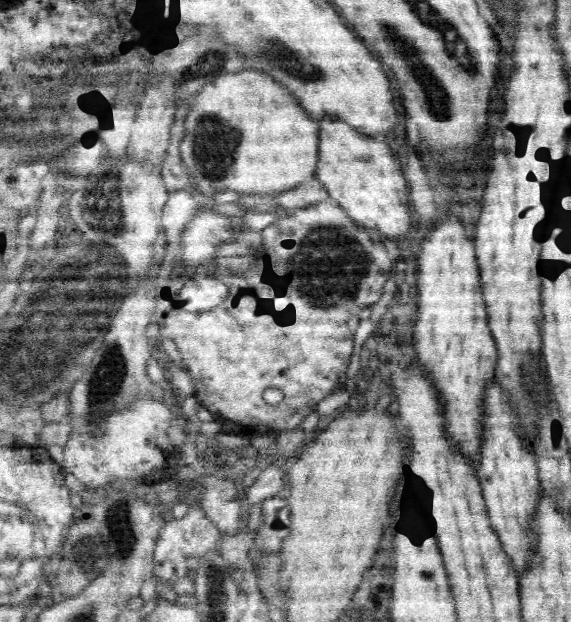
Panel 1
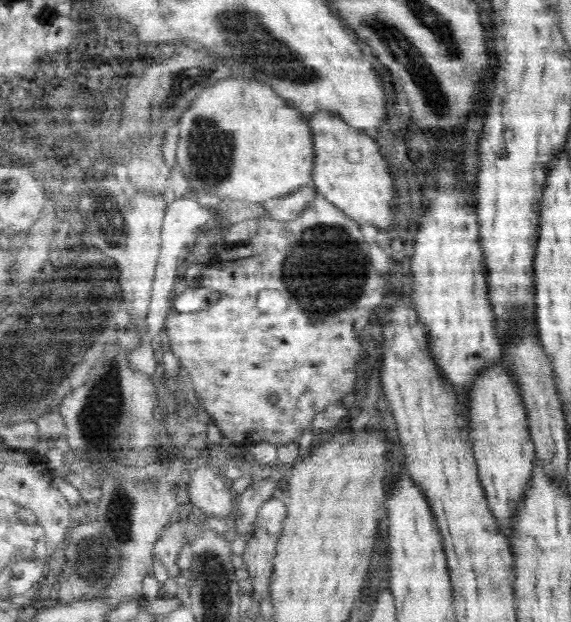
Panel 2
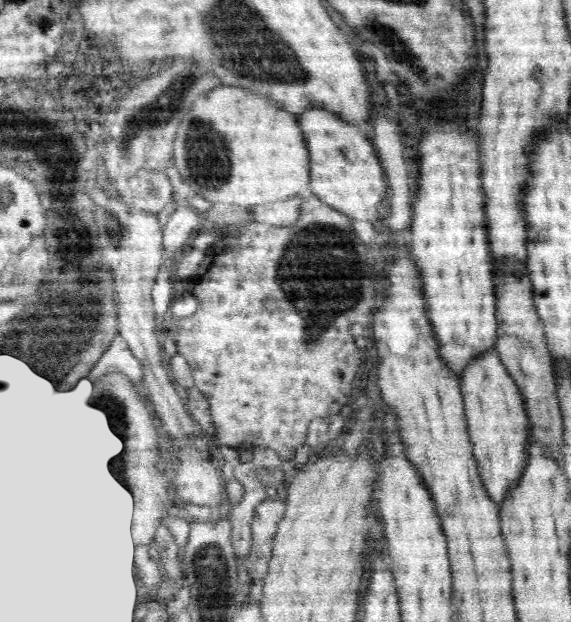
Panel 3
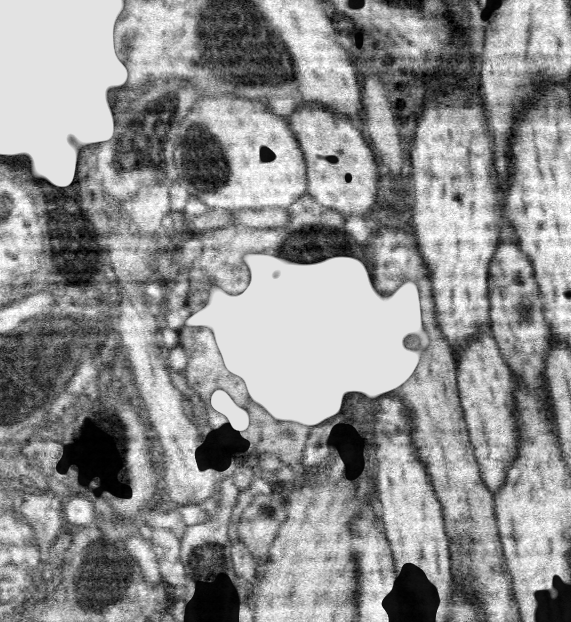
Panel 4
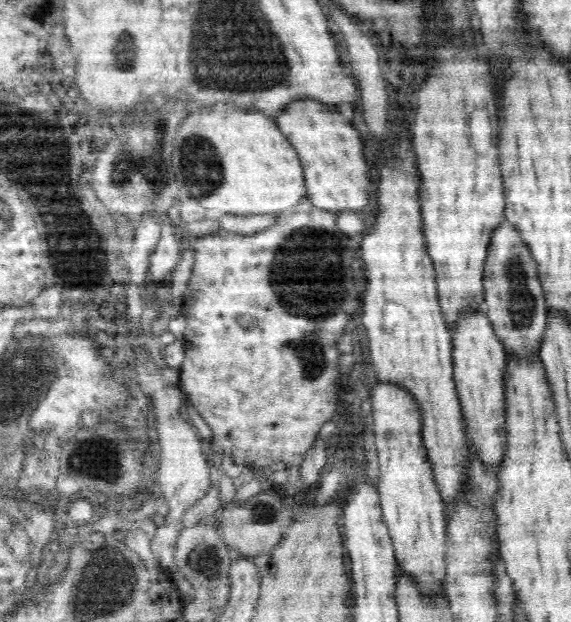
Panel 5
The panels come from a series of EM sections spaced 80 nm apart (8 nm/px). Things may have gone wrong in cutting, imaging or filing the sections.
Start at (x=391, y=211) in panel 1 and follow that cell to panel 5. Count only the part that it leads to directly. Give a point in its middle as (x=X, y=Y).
(x=337, y=177)

